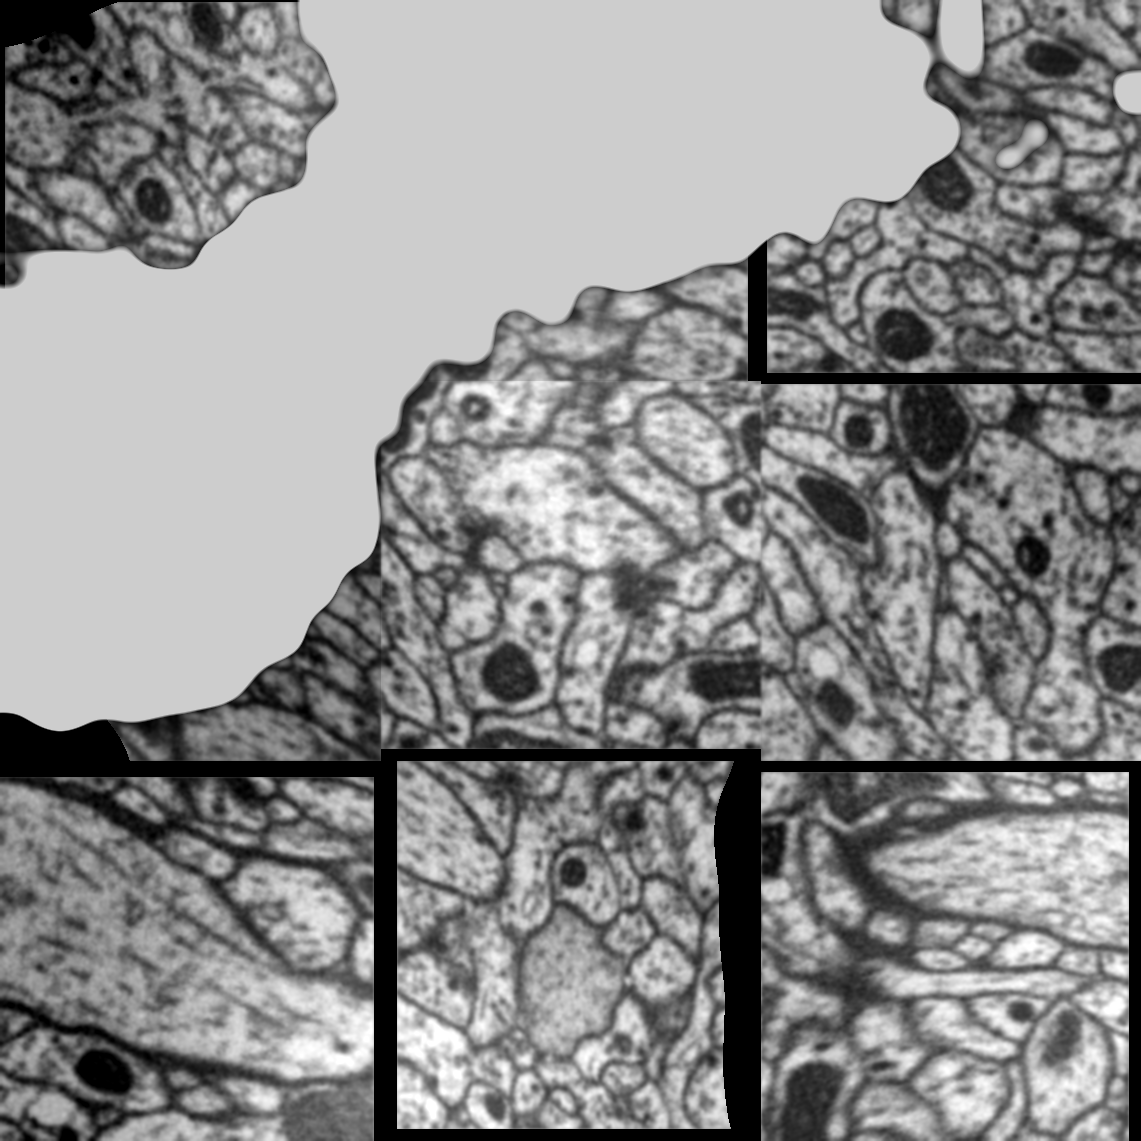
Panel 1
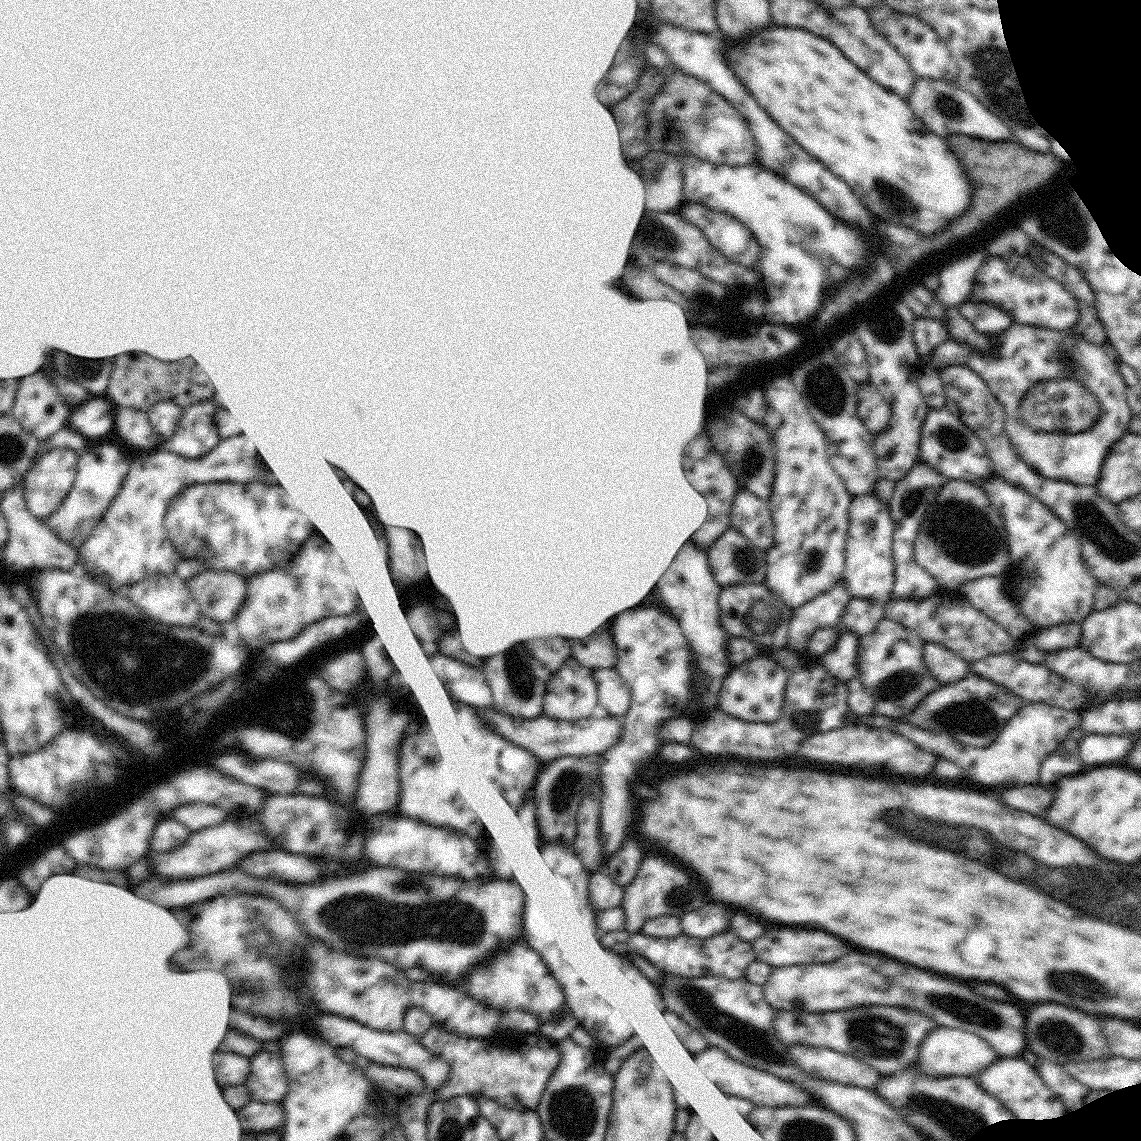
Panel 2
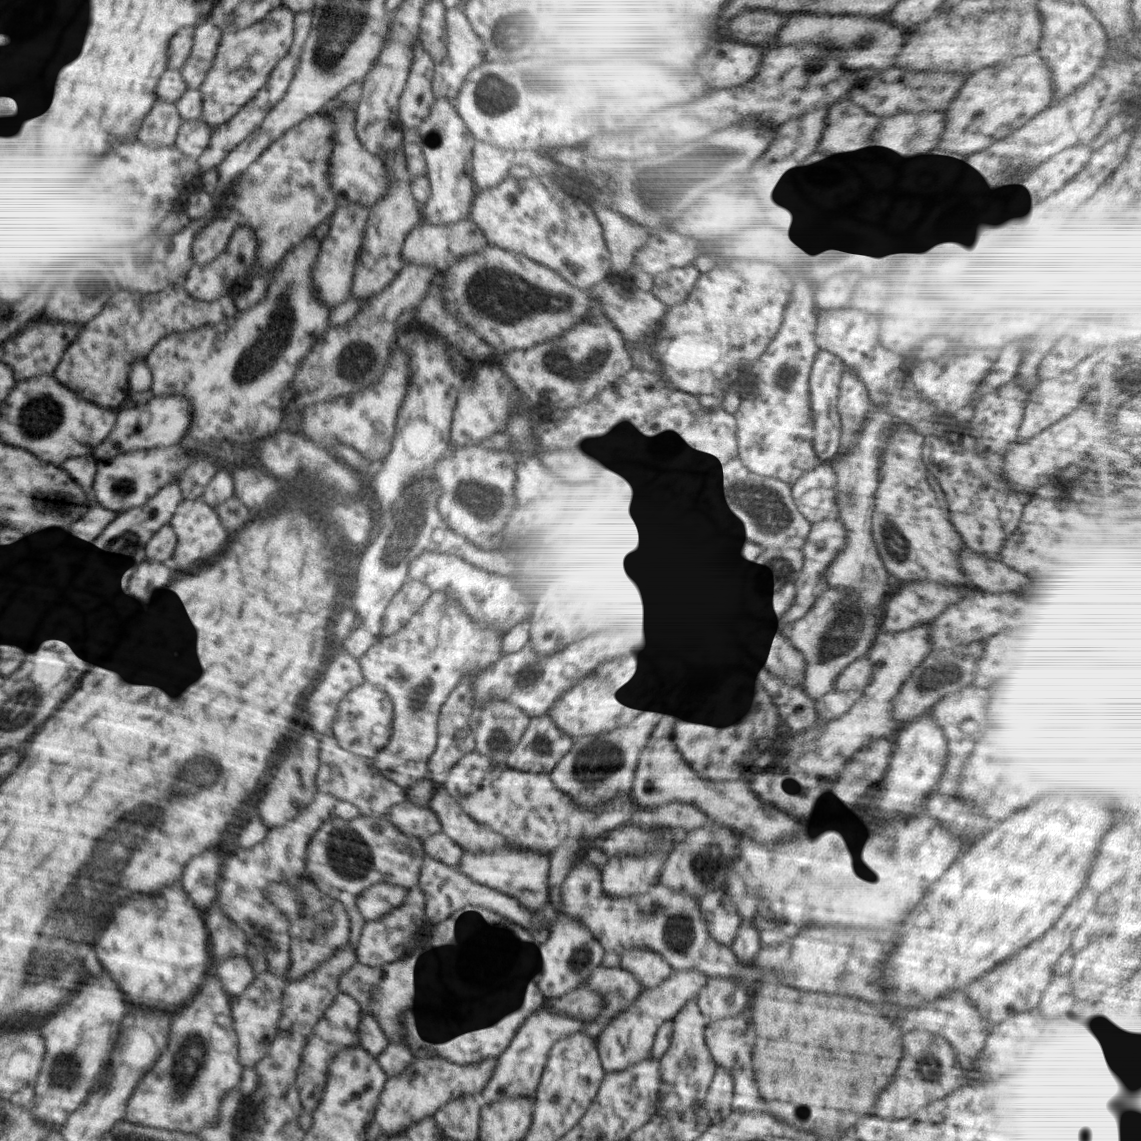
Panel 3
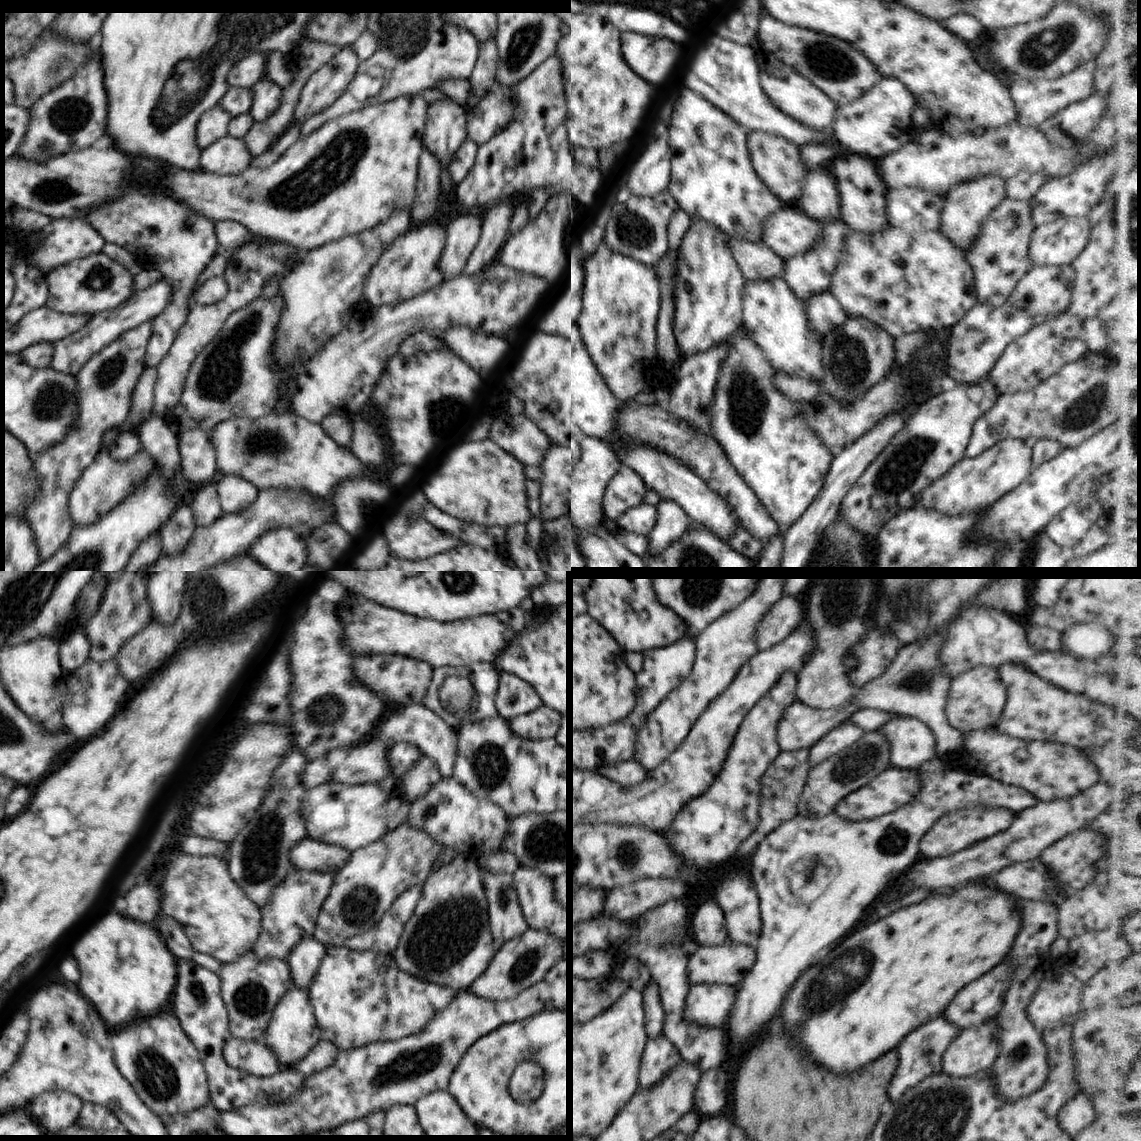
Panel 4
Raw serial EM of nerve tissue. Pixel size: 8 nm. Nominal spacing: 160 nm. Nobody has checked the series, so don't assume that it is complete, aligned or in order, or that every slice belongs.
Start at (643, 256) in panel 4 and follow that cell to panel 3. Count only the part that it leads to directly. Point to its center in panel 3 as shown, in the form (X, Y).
(672, 287)

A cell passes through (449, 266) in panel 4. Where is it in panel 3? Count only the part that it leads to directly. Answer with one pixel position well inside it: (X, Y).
(447, 141)

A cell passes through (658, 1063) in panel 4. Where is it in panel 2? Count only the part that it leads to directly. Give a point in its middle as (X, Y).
(985, 317)

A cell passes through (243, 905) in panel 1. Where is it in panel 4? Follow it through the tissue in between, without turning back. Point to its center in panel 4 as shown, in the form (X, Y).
(127, 963)

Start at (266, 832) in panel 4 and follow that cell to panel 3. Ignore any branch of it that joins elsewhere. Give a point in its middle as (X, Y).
(312, 942)

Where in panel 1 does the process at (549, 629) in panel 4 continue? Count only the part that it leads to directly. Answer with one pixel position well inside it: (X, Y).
(687, 439)

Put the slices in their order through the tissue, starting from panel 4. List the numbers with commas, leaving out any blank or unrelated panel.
4, 2, 3, 1

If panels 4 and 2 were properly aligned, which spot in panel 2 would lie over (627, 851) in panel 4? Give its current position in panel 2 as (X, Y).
(825, 394)

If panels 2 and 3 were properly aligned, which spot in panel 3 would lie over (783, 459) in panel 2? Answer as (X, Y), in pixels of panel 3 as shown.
(582, 790)

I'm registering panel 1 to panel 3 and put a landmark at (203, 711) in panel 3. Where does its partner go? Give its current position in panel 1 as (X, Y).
(52, 881)

